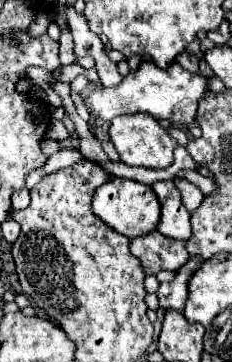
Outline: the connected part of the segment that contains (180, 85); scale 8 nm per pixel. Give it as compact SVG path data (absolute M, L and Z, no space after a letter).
M202 61L202 67L198 73L186 71L182 65L172 63L168 69L158 69L154 63L140 63L138 71L128 73L118 87L98 87L88 99L86 107L94 117L102 117L110 121L118 115L132 115L132 113L148 113L154 119L164 121L180 121L190 125L196 117L196 105L202 99L202 95L208 91L210 79L212 79L210 67L206 67L206 61Z

